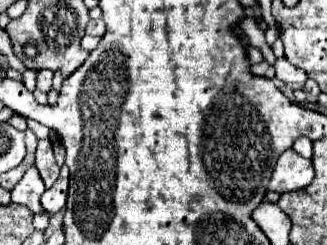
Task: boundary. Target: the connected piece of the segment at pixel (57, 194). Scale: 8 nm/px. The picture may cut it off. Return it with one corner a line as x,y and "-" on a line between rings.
63,166
59,180
49,190
45,190
45,194
41,196
43,210
45,212
59,212
65,206
67,188
69,188
69,168

